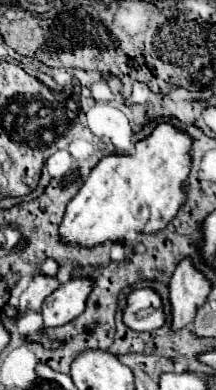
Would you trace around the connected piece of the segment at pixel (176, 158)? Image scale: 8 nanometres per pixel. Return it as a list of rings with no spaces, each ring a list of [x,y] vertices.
[[[158,122],[152,134],[136,142],[134,154],[110,154],[104,156],[96,168],[92,168],[88,180],[80,192],[70,200],[64,220],[60,224],[60,236],[64,242],[94,246],[102,242],[122,242],[128,232],[154,234],[178,214],[180,206],[186,202],[186,182],[192,168],[192,136],[172,122]]]

